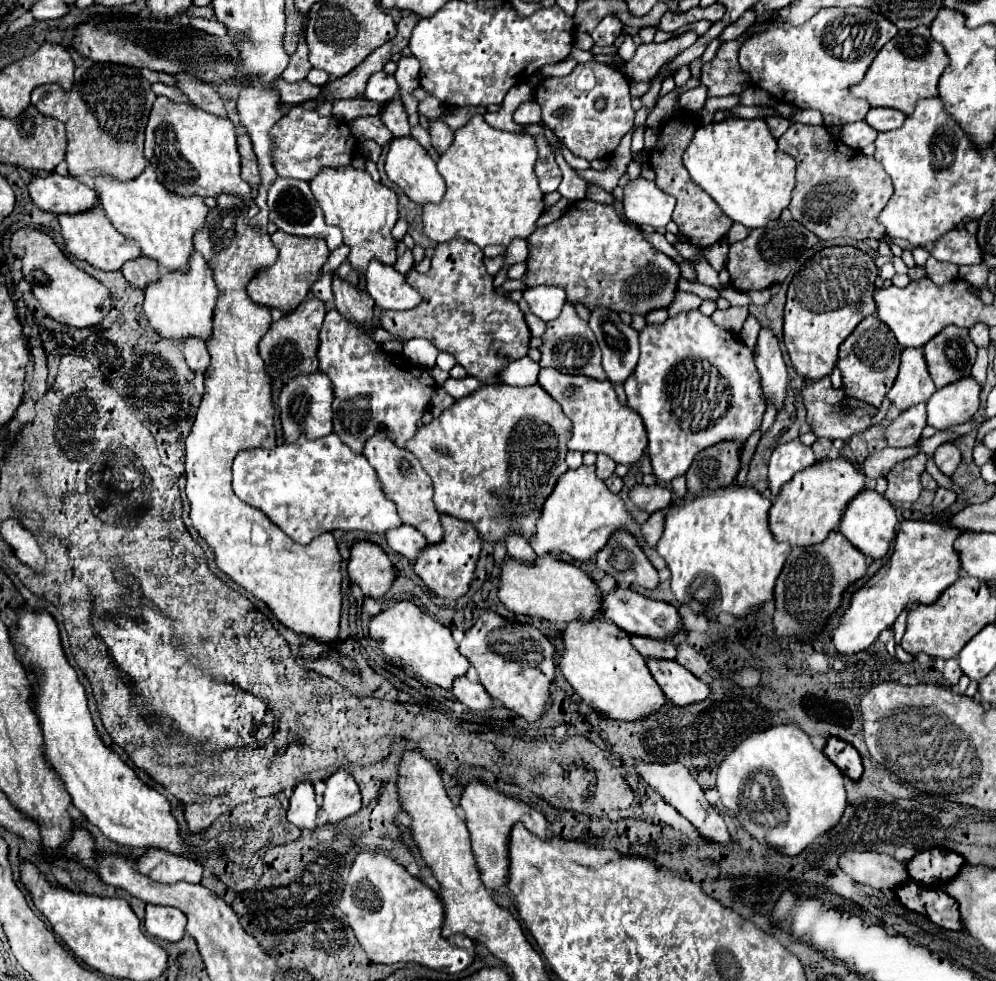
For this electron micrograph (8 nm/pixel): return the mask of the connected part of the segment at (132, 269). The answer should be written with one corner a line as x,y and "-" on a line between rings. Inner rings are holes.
142,256
142,258
138,258
138,260
126,262
124,268
122,268
122,274
124,274
124,278
126,278
134,288
144,290
148,284
152,284
152,282
158,280
160,266
158,266
156,262
152,262
150,258

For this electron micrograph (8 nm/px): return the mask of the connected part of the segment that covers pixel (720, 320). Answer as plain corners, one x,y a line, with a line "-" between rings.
730,306
728,310
716,310
710,318
712,318
718,326
722,326
724,330
740,332
744,320
748,318
748,308
734,308
734,306

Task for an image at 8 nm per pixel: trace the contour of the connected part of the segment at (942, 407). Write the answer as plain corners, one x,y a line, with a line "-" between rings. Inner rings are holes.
974,378
958,380
934,392
928,402
928,424
946,430
968,422
980,406
980,386

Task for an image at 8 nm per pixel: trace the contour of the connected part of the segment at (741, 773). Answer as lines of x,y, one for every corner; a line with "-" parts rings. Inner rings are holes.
792,724
772,726
766,732
756,732
748,736
746,740
740,742
740,746
732,750
732,754
726,756
726,760
718,768
716,790
720,792
722,804
736,814
736,818
750,836
754,836
762,844
766,842
768,846
776,848
780,854
792,858
804,852
818,836
824,836
840,822
840,816
844,814
846,808
846,790
844,790
844,776
838,768
850,780
860,780
864,772
862,756
852,744
840,738
830,738
822,754
812,746
808,734
802,732
798,726

